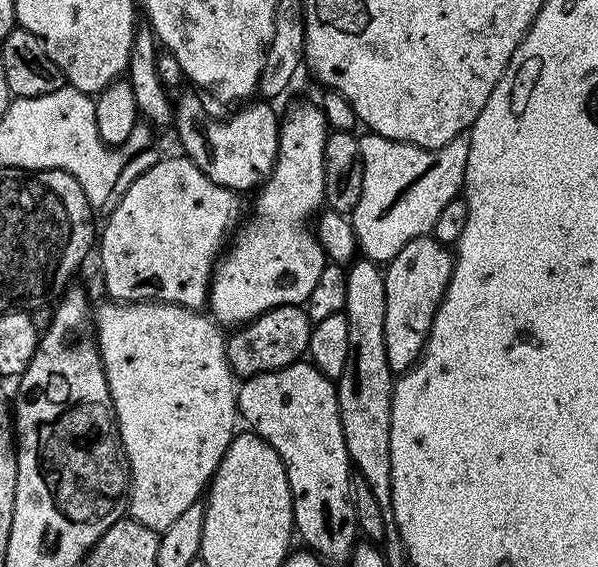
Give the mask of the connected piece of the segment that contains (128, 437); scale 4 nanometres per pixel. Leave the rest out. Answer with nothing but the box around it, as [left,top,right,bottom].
[95,301,235,529]

